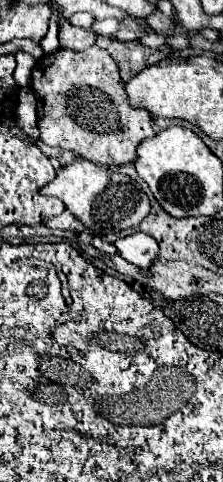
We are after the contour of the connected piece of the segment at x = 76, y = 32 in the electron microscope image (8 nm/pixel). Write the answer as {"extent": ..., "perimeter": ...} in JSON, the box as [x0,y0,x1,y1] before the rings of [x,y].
{"extent":[58,21,96,51],"perimeter":[[[68,21],[60,27],[58,37],[60,37],[60,47],[74,49],[74,51],[88,49],[88,47],[92,47],[96,43],[96,35],[92,31],[84,31],[80,27],[74,27]]]}

